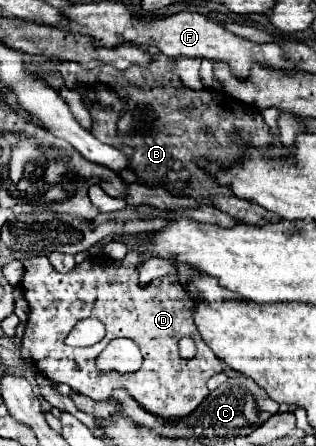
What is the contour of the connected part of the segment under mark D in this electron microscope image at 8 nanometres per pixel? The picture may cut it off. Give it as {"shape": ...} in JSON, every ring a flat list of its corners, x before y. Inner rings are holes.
{"shape":[[128,252,122,262,88,258,74,270,60,274,52,268,46,256,22,260,22,292,30,304,30,318,22,338,22,346,32,352,36,368,56,384,68,384,74,392,80,392,96,402,110,400,114,390,124,388,146,412,166,420,182,420,190,416,200,402,208,396,208,378,222,372,220,360,202,342,192,318,194,302,190,294,180,286,178,276,166,276,152,280,150,284,138,282,136,264,140,256],[82,318,98,318,106,326,106,336,88,348,72,348,64,344,64,338],[192,336,198,354,192,360,178,356,178,340],[114,338,130,338,142,352,142,368,134,374,108,372,100,374,94,366,96,356]]}

